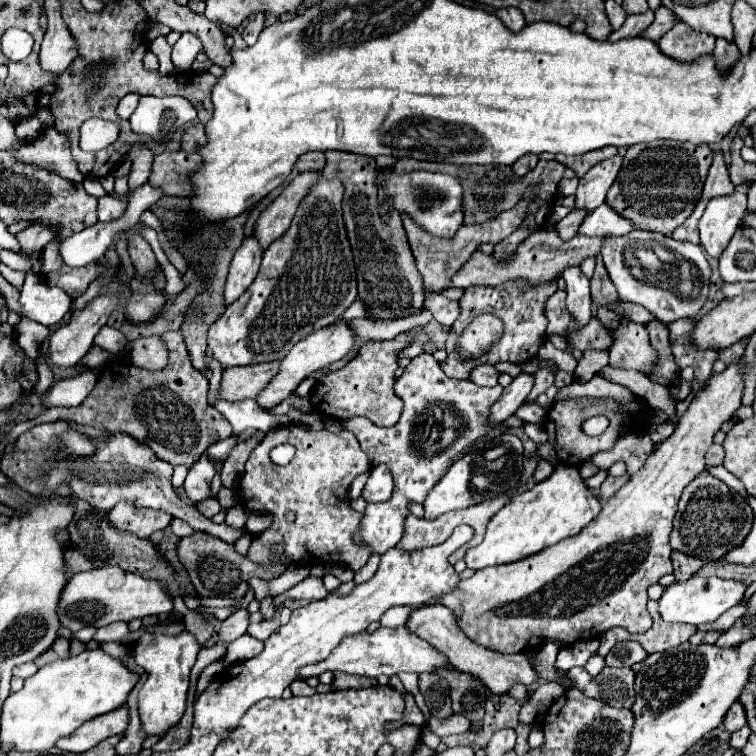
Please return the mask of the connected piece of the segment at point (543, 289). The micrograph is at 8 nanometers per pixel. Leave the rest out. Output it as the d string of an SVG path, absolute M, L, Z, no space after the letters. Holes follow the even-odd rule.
M557 278L547 282L547 284L537 284L537 286L527 284L527 280L513 280L513 282L507 282L505 286L473 286L473 288L465 288L463 296L459 300L461 314L455 320L453 328L451 328L453 334L449 334L449 338L447 338L449 356L441 364L443 372L449 378L467 378L473 364L483 364L483 362L487 362L487 364L497 364L497 362L519 364L519 362L535 358L541 342L545 342L545 330L547 330L547 318L543 314L543 308L545 308L547 298L551 294L555 294L555 290L557 290ZM481 314L499 316L499 320L503 320L503 326L505 326L503 336L499 338L499 344L495 344L495 348L491 348L491 352L485 352L483 356L479 356L479 360L463 362L463 360L459 360L459 354L455 352L453 338L459 336L463 332L463 328L467 324L471 324L471 320L475 320L475 316L481 316Z

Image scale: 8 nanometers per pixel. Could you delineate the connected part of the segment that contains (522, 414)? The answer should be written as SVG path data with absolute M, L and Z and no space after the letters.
M523 402L519 406L519 410L515 412L517 418L525 420L525 422L533 422L533 424L543 424L547 418L547 408L539 406L537 402Z

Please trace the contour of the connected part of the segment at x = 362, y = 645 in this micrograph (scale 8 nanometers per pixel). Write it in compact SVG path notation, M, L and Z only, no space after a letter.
M399 626L399 628L379 628L373 634L361 632L355 636L343 638L343 642L335 648L335 652L331 652L329 658L325 658L323 662L317 662L313 666L301 668L299 678L305 680L309 676L319 676L327 670L331 670L331 672L341 670L347 674L377 678L381 674L395 676L397 672L413 672L413 674L435 672L437 668L449 668L449 666L451 664L447 664L447 656L443 656L443 652L439 652L437 648L431 648L431 644L427 644L427 640L423 640L423 638L415 636L413 632L409 632L407 628Z

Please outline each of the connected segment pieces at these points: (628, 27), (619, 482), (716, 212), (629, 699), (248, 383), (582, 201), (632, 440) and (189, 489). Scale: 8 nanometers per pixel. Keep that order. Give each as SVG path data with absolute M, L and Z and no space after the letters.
M647 10L645 14L639 14L639 16L629 16L625 20L625 24L621 26L621 30L611 32L611 38L607 38L607 40L615 42L615 40L621 40L621 38L639 36L651 22L653 22L653 10Z
M625 474L625 476L619 476L619 478L615 478L615 476L607 476L605 478L605 482L601 484L601 488L599 488L599 496L601 496L601 500L609 500L625 482L629 480L629 476Z
M731 192L731 196L717 196L709 200L703 218L699 220L701 246L713 258L719 258L731 236L739 228L739 220L747 206L747 194Z
M571 668L567 672L571 680L575 680L575 688L579 688L585 696L599 698L611 706L627 706L633 704L633 680L635 674L631 668L603 668L597 676L589 676L583 668Z
M281 362L253 364L253 366L235 366L223 370L223 398L225 400L245 400L255 398L269 384L271 376L279 372Z
M613 156L609 160L599 162L583 178L579 178L579 188L575 192L575 198L577 198L575 208L585 208L591 212L599 204L603 204L607 190L615 182L615 176L621 168L621 162L623 162L621 156Z
M631 432L623 438L617 440L617 444L611 448L611 450L605 450L605 452L597 452L589 458L591 464L595 464L597 468L609 468L613 466L615 462L623 460L627 466L627 473L629 476L633 476L639 468L643 468L647 456L651 454L651 448L654 443L651 442L649 434L637 434L637 432Z
M203 454L199 458L199 462L195 462L189 468L189 474L187 474L185 484L183 484L185 494L193 502L201 502L201 500L209 498L209 484L213 480L213 476L215 476L215 466L209 462L207 454Z

